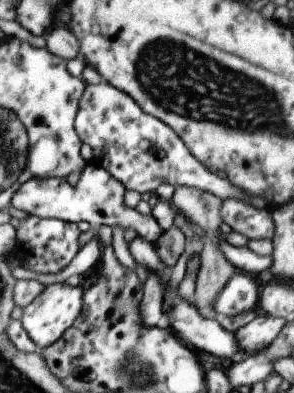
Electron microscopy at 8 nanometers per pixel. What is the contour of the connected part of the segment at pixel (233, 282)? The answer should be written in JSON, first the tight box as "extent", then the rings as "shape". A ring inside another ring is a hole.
{"extent":[214,272,258,316],"shape":[[[235,272],[218,292],[214,300],[214,312],[216,315],[224,316],[236,316],[248,310],[254,313],[258,302],[258,291],[253,277]]]}

